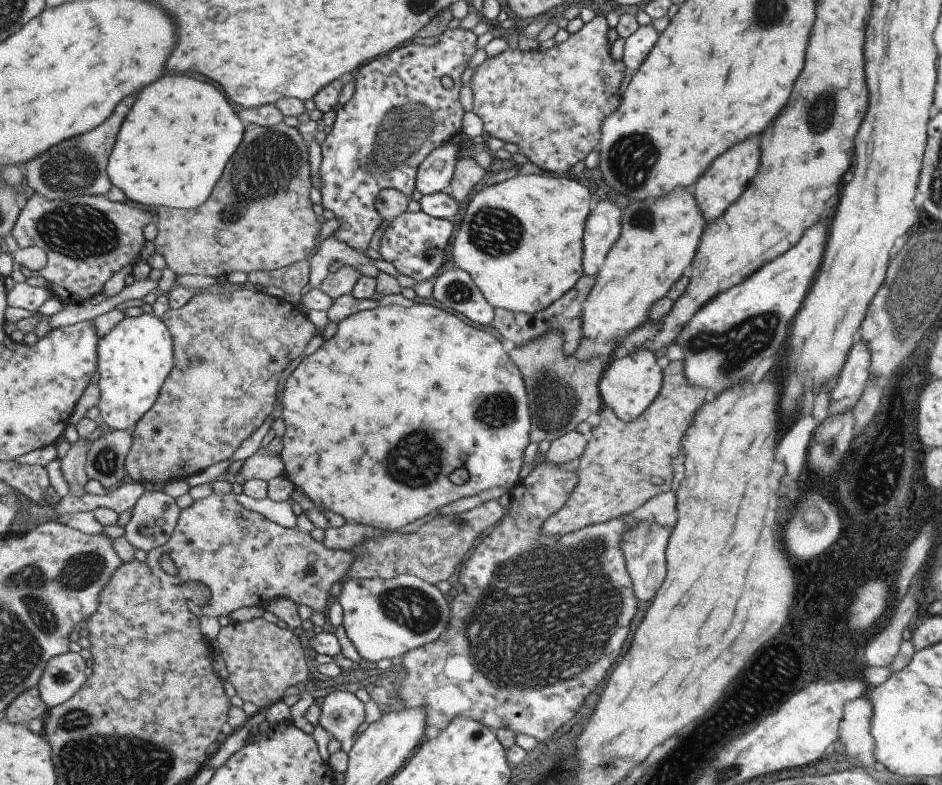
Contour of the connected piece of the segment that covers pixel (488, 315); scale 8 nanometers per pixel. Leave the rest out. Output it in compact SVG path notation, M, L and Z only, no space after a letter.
M457 266L443 270L443 274L435 278L433 298L481 326L493 326L497 318L495 306L487 300L475 278Z

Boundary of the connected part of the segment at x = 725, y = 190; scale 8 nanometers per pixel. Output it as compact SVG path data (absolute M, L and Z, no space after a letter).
M747 138L731 146L729 150L725 150L725 154L715 158L715 162L711 162L711 166L695 182L695 190L693 190L697 206L703 210L705 220L717 218L731 202L737 200L737 196L743 192L747 182L757 174L757 166L759 166L759 142L753 138Z

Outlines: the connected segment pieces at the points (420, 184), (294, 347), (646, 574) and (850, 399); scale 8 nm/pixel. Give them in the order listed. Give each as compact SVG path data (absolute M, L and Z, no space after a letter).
M449 140L429 154L429 158L419 168L419 178L417 178L417 190L423 196L451 192L451 184L459 162L457 152L459 146Z
M239 288L235 290L233 294L199 294L181 310L169 310L165 316L163 316L163 322L167 322L167 326L171 328L173 336L175 336L175 370L169 374L161 394L159 394L159 400L155 402L155 406L139 420L139 424L135 426L133 430L133 436L135 436L135 444L131 448L131 454L127 458L127 472L129 472L129 480L133 482L173 482L173 480L185 480L193 474L199 474L203 470L207 470L209 466L213 464L219 464L223 460L231 460L231 456L239 450L239 446L253 434L257 432L269 418L277 418L279 416L279 408L281 408L281 394L279 394L279 382L283 382L283 378L287 376L289 378L289 370L287 366L297 360L301 354L305 354L305 348L309 346L309 342L317 336L317 330L315 330L315 324L301 312L297 310L297 306L285 302L283 298L277 298L277 296L271 296L267 290L261 292L261 290L251 290L251 288Z
M637 522L635 528L623 534L623 556L625 556L625 566L633 582L633 592L639 602L649 602L657 588L661 586L661 580L665 576L665 550L669 542L671 532L667 528L661 528L657 522Z
M855 338L855 344L847 352L845 364L839 370L835 386L831 388L831 394L829 394L831 400L829 400L827 412L831 418L853 410L865 384L869 382L869 362L871 362L871 356L865 342Z

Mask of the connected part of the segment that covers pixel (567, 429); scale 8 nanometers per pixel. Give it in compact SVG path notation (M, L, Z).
M553 330L541 338L531 340L525 346L515 346L509 354L517 362L527 382L527 392L531 400L531 414L533 414L533 442L549 440L555 442L565 434L575 432L575 426L589 418L591 414L599 412L601 400L597 392L597 380L603 372L601 358L579 360L575 356L563 354L563 330Z

